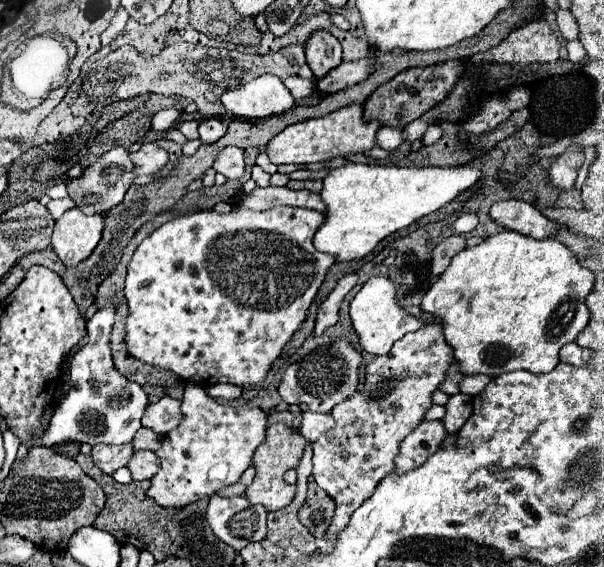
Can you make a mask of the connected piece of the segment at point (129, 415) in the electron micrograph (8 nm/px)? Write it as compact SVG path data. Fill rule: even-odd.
M107 302L89 318L87 322L89 342L71 360L71 382L75 386L69 390L67 398L55 408L47 428L47 436L43 438L45 446L61 444L67 440L87 442L91 446L99 442L125 444L131 442L135 432L141 428L141 416L149 406L149 400L137 382L129 382L127 378L119 376L119 372L113 368L109 350L113 314L115 306Z

